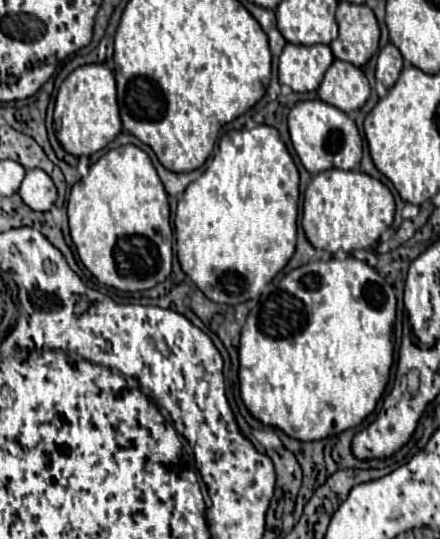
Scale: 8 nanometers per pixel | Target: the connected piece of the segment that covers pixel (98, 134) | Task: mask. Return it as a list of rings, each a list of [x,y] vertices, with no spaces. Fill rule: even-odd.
[[[84,64],[64,80],[54,106],[54,130],[64,150],[74,156],[90,156],[116,138],[122,130],[122,120],[118,114],[114,72],[108,66]]]

